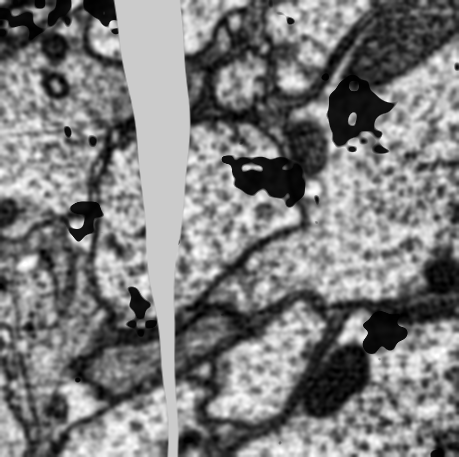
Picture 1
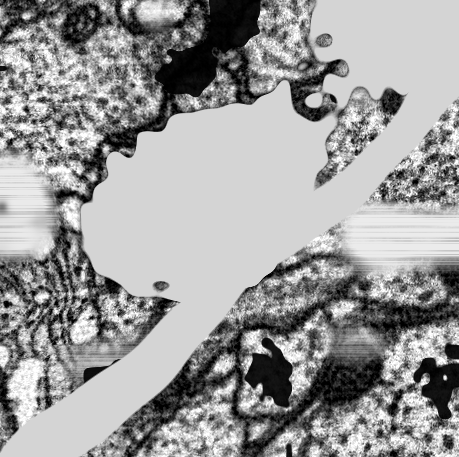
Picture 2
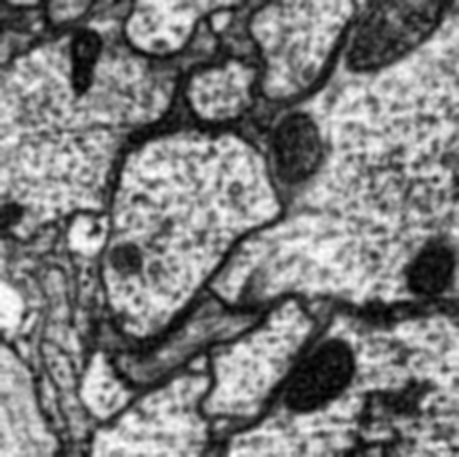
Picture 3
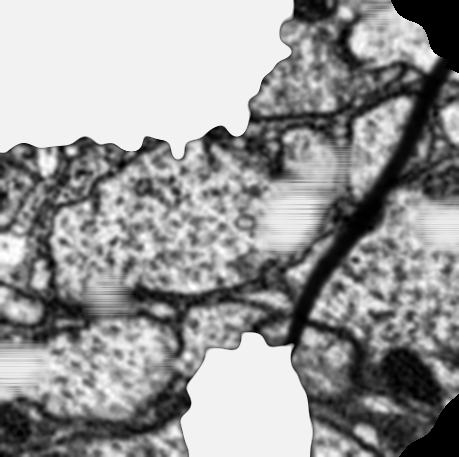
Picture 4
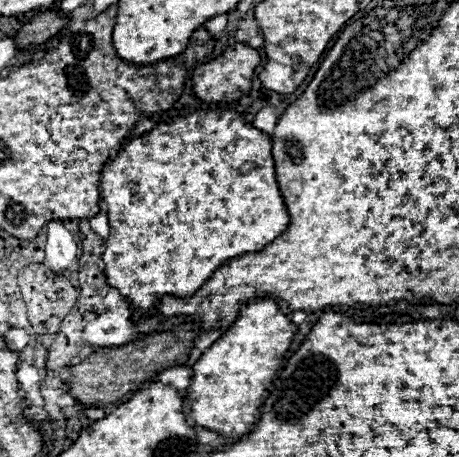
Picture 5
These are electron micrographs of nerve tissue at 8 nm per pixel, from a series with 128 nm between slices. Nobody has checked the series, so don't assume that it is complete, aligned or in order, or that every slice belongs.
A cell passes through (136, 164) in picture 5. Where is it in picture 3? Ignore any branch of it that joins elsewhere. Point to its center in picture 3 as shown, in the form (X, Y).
(173, 214)

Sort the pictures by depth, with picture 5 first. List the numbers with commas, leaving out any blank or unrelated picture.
5, 1, 3, 2, 4

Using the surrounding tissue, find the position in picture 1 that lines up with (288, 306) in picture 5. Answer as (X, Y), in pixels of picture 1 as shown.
(312, 304)

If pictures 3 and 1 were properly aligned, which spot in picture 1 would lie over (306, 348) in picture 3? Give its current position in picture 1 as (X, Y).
(330, 346)

